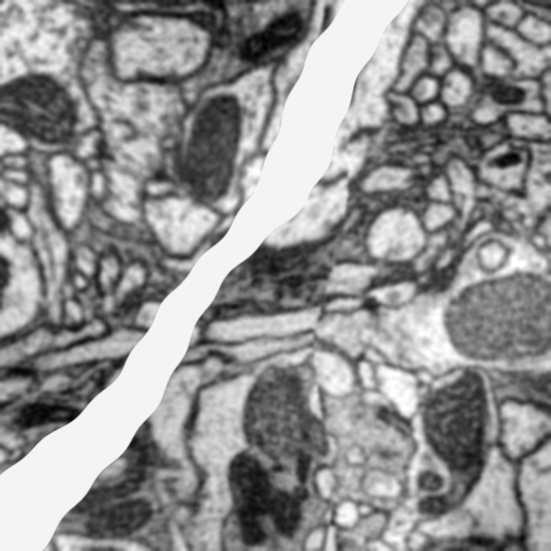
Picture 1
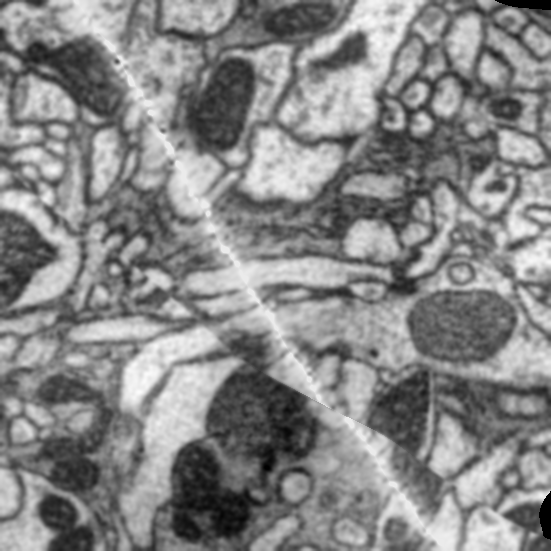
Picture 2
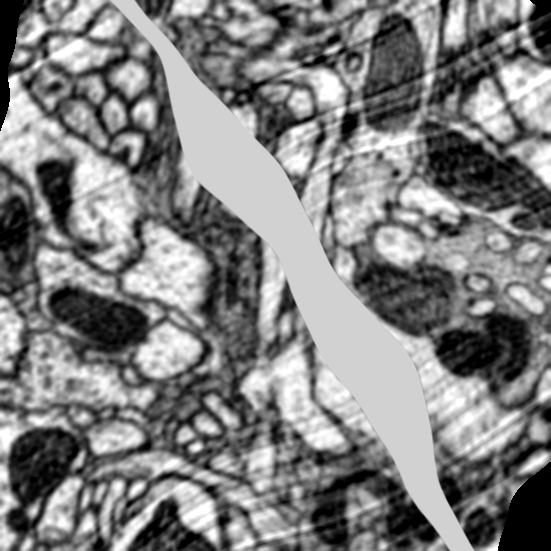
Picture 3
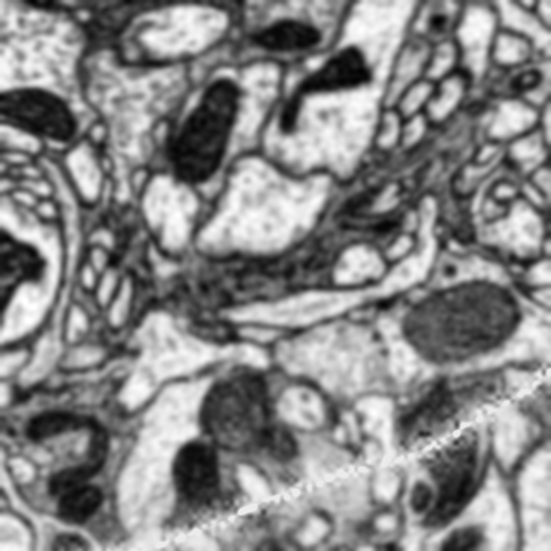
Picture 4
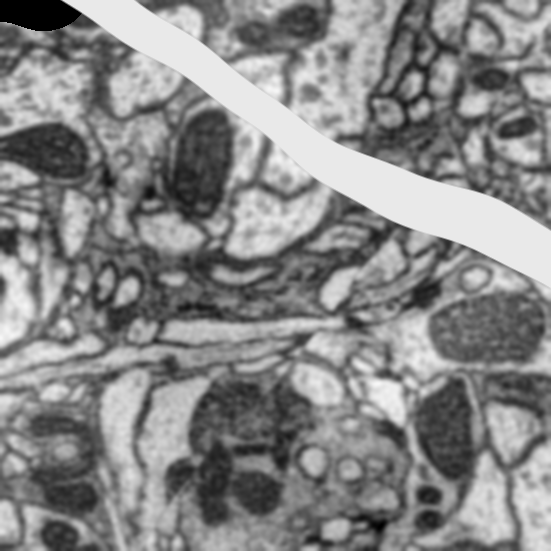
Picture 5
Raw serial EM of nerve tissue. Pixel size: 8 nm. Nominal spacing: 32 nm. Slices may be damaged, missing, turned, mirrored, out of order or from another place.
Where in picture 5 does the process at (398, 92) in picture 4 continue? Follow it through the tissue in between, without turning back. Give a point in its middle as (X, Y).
(402, 54)

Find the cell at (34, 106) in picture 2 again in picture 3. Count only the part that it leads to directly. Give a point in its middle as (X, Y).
(57, 522)

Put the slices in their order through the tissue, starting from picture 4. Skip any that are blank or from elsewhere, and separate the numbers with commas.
4, 3, 2, 1, 5

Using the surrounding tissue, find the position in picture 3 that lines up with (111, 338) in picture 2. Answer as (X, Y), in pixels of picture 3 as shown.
(273, 456)

